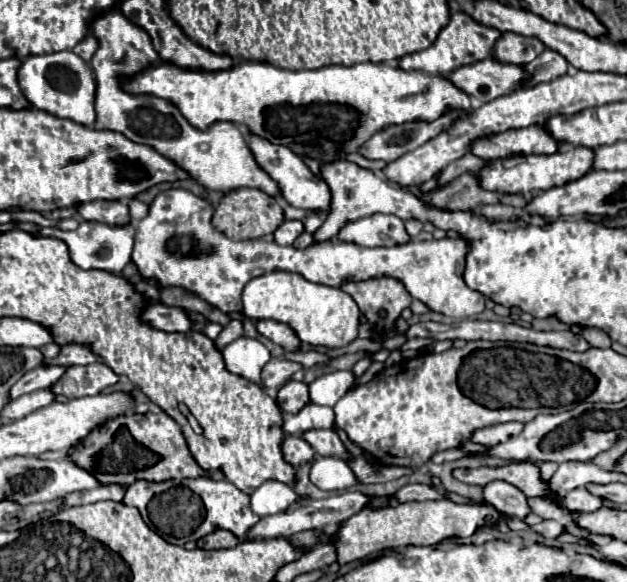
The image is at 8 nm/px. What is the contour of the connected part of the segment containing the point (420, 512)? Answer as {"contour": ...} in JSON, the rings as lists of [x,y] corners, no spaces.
{"contour":[[[427,500],[427,502],[405,502],[399,506],[385,506],[379,510],[365,508],[359,514],[351,516],[339,526],[339,532],[333,536],[337,546],[337,562],[347,564],[353,560],[363,560],[373,552],[387,548],[399,548],[407,544],[431,546],[445,538],[459,536],[467,538],[477,528],[485,524],[487,516],[495,516],[495,508],[487,504],[455,504],[451,500]]]}

